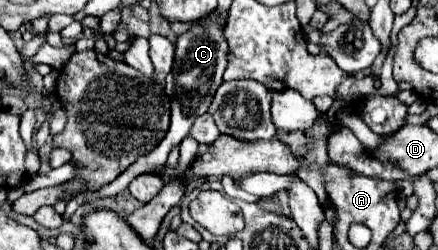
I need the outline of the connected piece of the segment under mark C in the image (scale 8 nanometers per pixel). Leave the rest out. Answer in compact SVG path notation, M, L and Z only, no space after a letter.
M221 16L211 26L203 26L203 24L195 22L195 24L191 24L191 28L185 34L181 34L177 38L177 42L175 42L175 46L177 46L175 66L173 66L171 74L167 76L167 82L165 82L165 94L171 100L171 126L169 126L165 138L149 154L145 154L137 162L133 162L133 166L127 172L123 172L115 182L111 182L111 184L103 186L99 192L95 192L91 198L86 200L86 203L91 203L95 201L95 198L101 198L101 196L115 196L121 190L125 190L135 176L161 170L167 162L169 152L175 146L179 146L181 140L189 134L195 118L199 118L201 114L205 114L209 110L211 100L213 100L219 84L223 84L223 72L227 68L227 58L225 58L227 42L225 42L223 32L221 32L221 28L225 26L225 20L227 18Z

